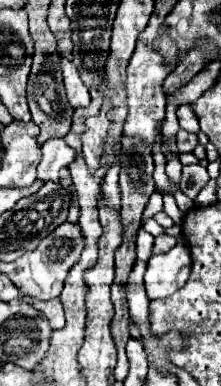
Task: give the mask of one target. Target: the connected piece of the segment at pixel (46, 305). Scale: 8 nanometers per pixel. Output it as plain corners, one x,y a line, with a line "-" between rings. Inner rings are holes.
32,297
24,298
24,300
32,304
34,308
38,308
38,310
50,320
50,326
52,326
54,330
64,328
64,312
62,312
62,302
60,302
60,298
52,298
52,300
48,300
48,302
32,300

